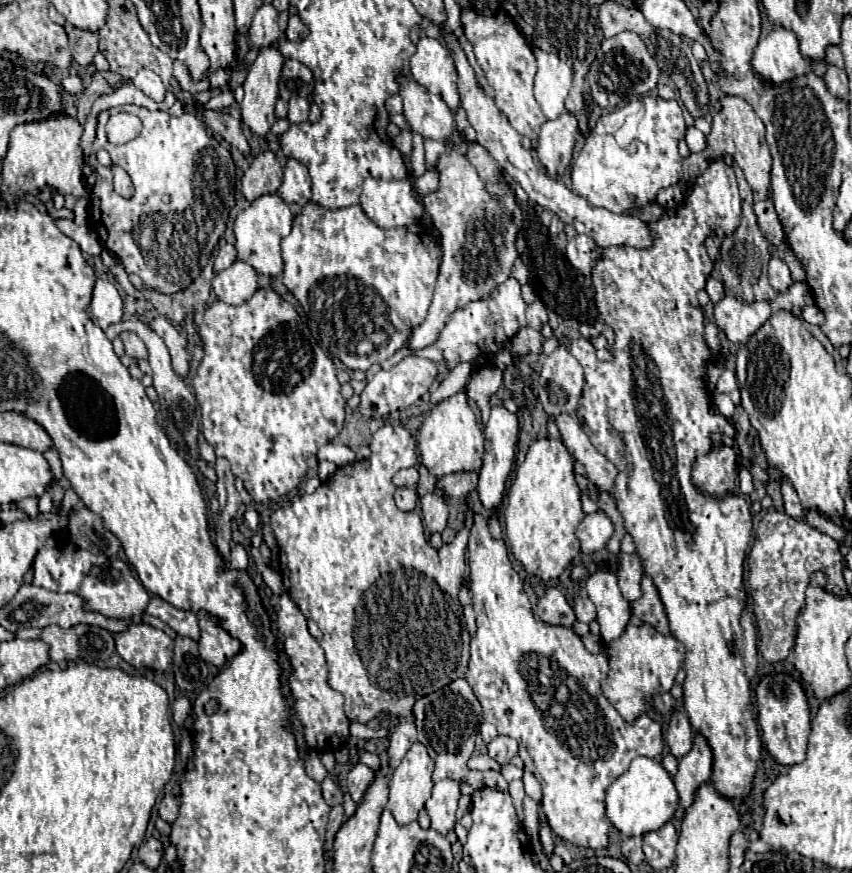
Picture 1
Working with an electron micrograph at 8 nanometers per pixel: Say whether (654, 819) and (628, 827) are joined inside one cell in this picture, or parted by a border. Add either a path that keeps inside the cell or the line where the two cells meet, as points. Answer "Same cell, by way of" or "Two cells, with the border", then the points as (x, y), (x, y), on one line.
Same cell, by way of (634, 817)

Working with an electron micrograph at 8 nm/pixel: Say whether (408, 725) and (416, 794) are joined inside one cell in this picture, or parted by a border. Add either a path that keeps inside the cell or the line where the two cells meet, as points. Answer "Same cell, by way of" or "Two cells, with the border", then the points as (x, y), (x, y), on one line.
Two cells, with the border (390, 771), (398, 768), (408, 749), (417, 742)

